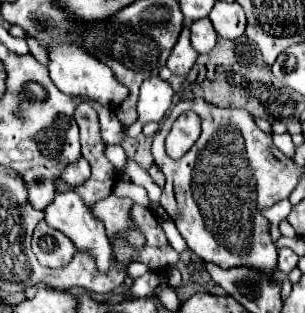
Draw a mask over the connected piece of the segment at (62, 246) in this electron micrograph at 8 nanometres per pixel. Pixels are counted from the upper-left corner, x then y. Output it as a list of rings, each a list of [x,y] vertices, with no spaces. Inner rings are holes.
[[[42,220],[42,223],[39,223],[34,230],[32,252],[36,254],[36,258],[42,266],[60,268],[60,266],[70,264],[70,260],[74,258],[76,247],[62,232],[50,228]]]

